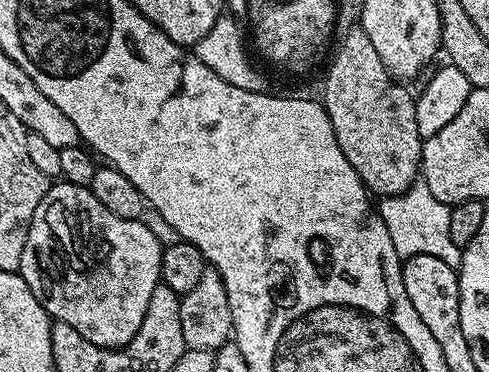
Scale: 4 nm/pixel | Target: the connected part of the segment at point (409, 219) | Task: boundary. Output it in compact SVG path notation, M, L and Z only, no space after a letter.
M416 180L403 193L382 198L378 202L377 211L385 227L389 227L389 239L393 239L393 247L400 259L413 255L434 255L436 259L441 259L444 263L449 263L449 267L458 270L463 261L463 250L449 236L451 206L436 199L423 180Z

